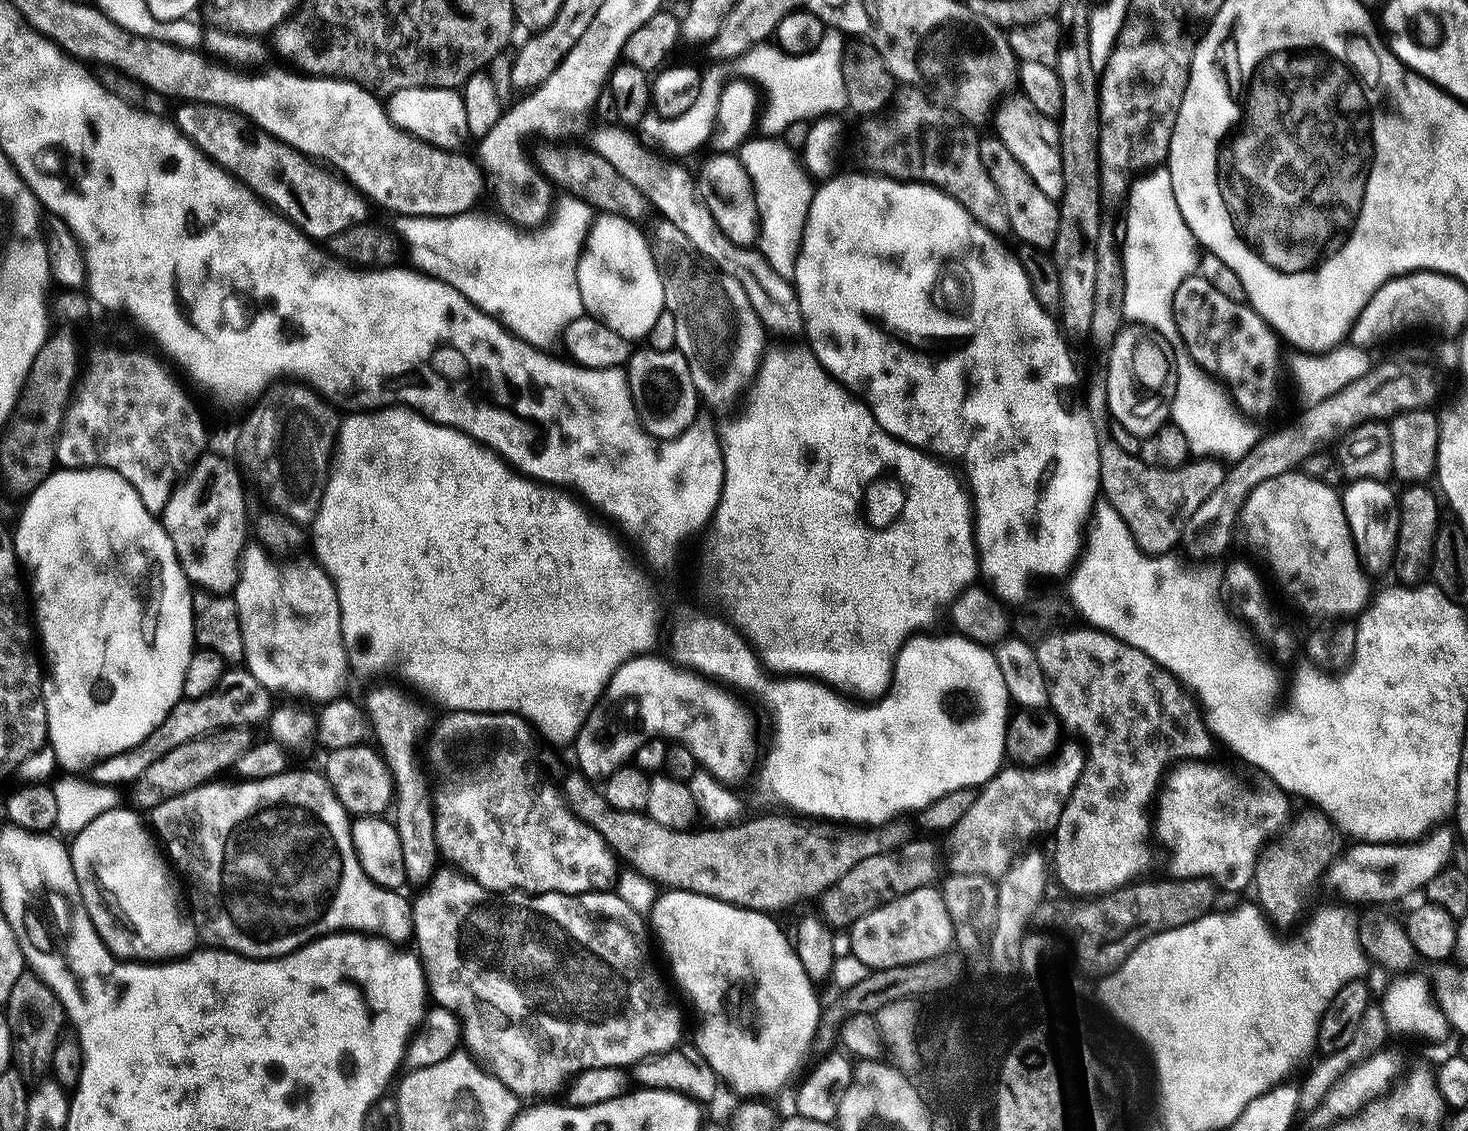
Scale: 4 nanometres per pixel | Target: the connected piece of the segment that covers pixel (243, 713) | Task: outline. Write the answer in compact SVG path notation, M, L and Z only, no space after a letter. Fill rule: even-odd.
M232 666L225 671L224 677L210 694L193 700L180 699L166 714L162 726L158 726L138 746L126 750L122 754L114 754L110 758L100 760L90 769L90 778L96 784L109 786L129 785L146 770L146 766L154 766L162 754L170 754L174 746L182 746L182 742L193 740L199 736L207 736L209 732L218 732L221 728L248 728L252 724L263 725L274 709L273 693L268 691L254 674L250 674L243 666Z

